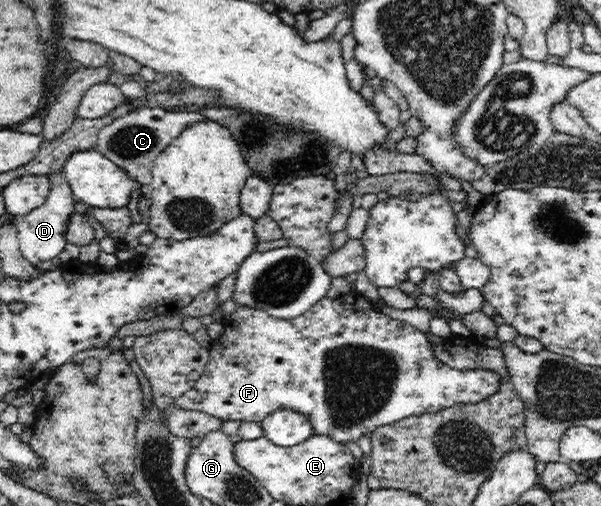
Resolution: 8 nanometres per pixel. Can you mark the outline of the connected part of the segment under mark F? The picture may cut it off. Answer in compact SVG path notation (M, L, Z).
M359 291L353 295L343 294L339 298L331 299L323 296L305 311L303 315L298 315L293 319L279 319L277 316L269 315L268 312L260 308L243 307L239 311L235 310L228 317L224 317L225 329L223 335L214 340L215 345L210 345L208 352L209 362L206 364L201 377L195 381L191 389L182 393L174 399L174 406L179 409L203 412L223 421L254 421L261 422L269 414L277 410L293 410L294 413L305 415L309 420L313 434L321 437L329 437L336 442L346 443L347 441L357 441L363 435L370 437L373 430L381 426L388 426L403 418L411 418L416 415L433 413L444 410L445 408L456 406L457 404L473 404L486 398L498 388L497 374L491 370L483 368L458 370L448 367L441 360L437 360L436 354L431 353L431 345L427 341L427 333L421 333L411 325L405 325L405 322L393 321L385 317L383 313L377 313L371 303L363 301L359 297Z

